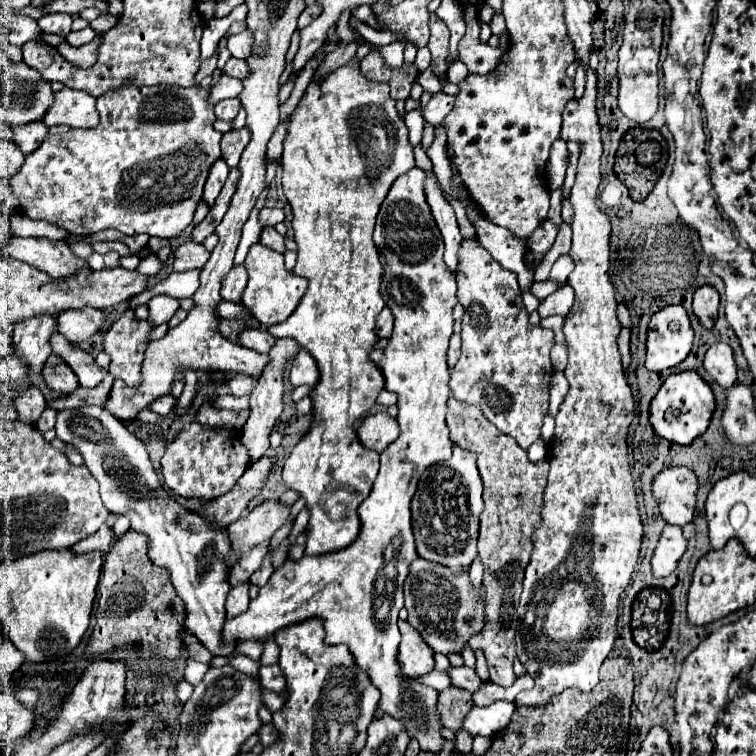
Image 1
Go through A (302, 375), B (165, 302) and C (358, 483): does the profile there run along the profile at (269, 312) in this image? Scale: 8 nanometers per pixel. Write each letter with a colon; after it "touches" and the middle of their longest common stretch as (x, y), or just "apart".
A: apart
B: apart
C: touches (299, 301)

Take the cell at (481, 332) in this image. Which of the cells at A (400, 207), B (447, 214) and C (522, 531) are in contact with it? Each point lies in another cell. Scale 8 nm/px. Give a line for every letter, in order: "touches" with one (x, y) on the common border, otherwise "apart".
A: touches (456, 288)
B: touches (456, 255)
C: touches (490, 421)

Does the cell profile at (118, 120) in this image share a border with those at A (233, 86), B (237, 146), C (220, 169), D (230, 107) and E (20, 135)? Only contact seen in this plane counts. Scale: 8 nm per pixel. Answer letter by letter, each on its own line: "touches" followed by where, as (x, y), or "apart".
A: touches (207, 98)
B: touches (220, 145)
C: touches (207, 176)
D: touches (214, 113)
E: touches (38, 146)

